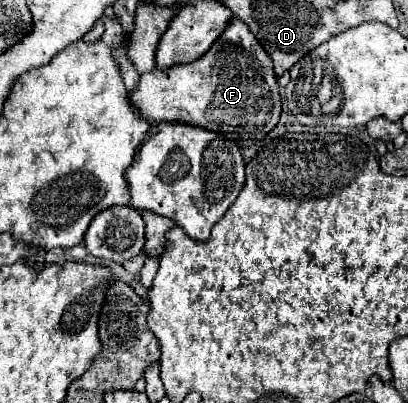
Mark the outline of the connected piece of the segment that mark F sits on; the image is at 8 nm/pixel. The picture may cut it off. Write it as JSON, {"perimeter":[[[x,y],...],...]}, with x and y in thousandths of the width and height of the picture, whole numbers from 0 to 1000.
{"perimeter":[[[583,42],[559,57],[490,146],[402,176],[377,169],[343,186],[338,216],[319,226],[319,256],[373,310],[392,300],[485,310],[554,335],[583,365],[613,365],[647,345],[681,305],[691,270],[667,151]]]}

